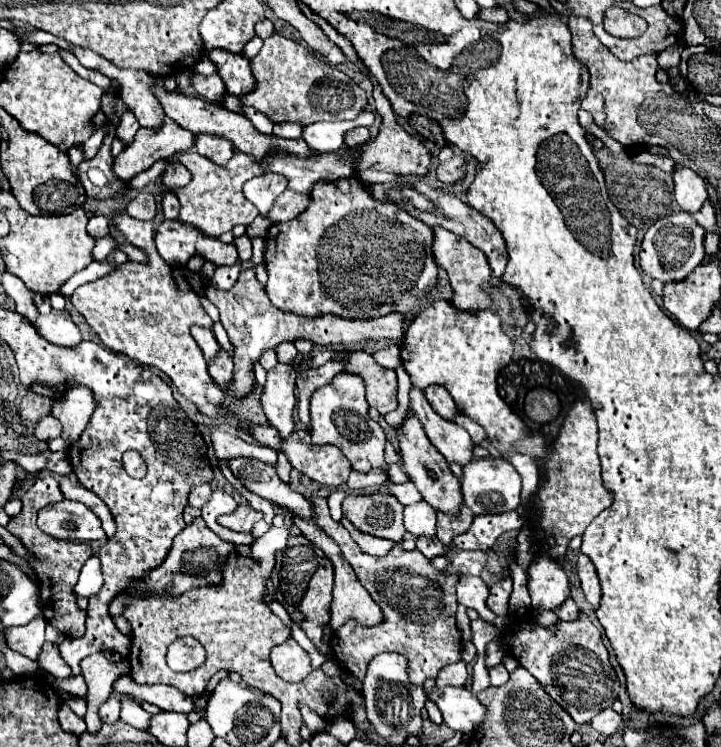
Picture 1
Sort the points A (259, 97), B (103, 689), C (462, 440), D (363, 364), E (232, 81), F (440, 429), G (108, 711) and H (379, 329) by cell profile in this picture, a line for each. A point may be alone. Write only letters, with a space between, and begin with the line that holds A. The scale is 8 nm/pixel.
A
B
C F
D
E
G
H

